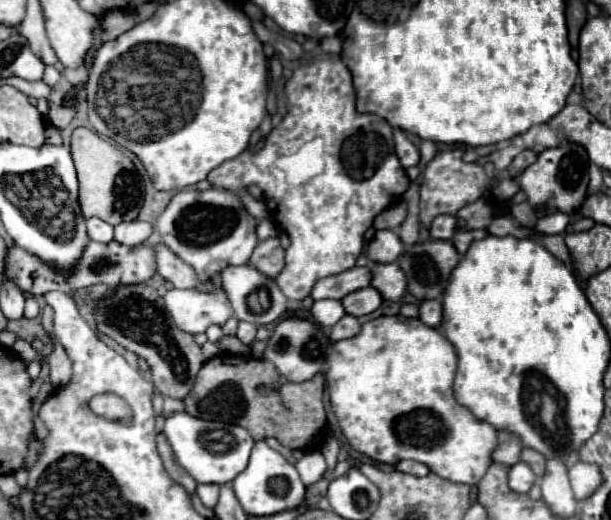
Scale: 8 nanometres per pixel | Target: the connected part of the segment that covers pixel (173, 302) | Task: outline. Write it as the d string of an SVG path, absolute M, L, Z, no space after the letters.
M221 287L213 293L197 289L169 289L165 305L175 325L191 335L205 333L209 325L225 325L233 315L231 303Z

